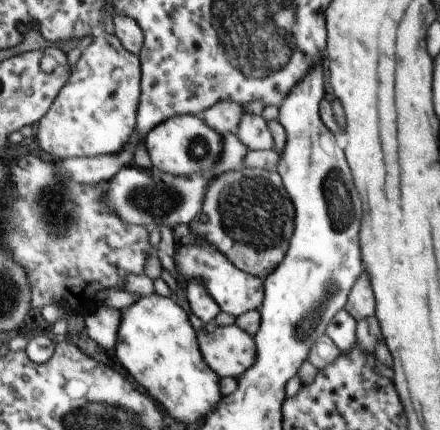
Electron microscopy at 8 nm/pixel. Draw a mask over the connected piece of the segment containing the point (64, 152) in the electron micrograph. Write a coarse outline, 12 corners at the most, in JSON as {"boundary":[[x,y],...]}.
{"boundary":[[84,44],[35,126],[59,161],[119,152],[135,130],[140,58]]}

